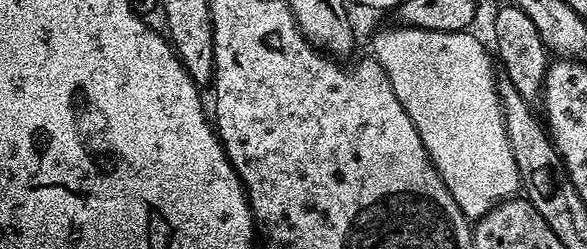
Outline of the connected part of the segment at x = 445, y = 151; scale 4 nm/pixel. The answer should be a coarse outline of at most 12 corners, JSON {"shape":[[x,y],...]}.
{"shape":[[384,29],[373,56],[469,219],[522,189],[493,54]]}

